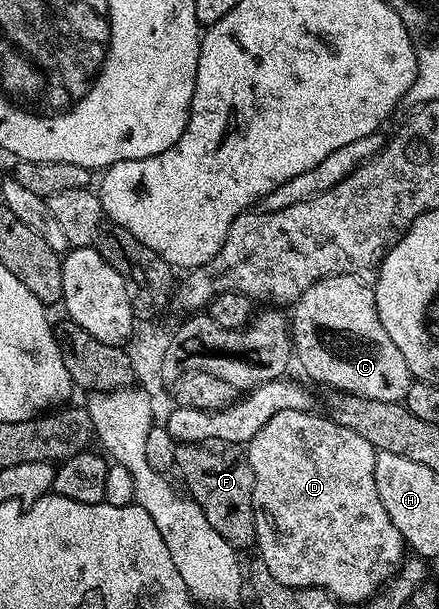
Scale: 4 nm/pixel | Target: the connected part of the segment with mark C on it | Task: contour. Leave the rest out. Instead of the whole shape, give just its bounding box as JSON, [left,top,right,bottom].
[291,275,411,402]

